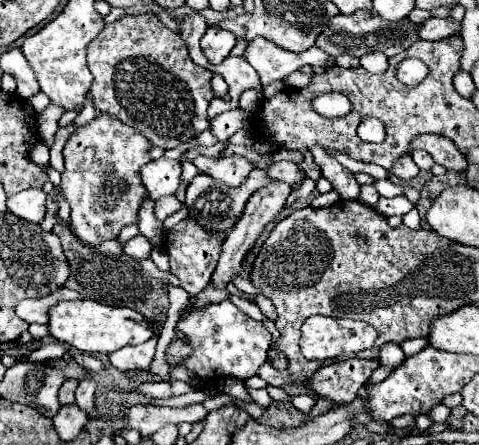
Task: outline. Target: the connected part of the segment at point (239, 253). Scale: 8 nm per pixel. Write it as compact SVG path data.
M273 182L269 184L269 188L261 188L259 192L255 192L251 198L249 198L249 204L245 204L245 210L239 218L239 222L235 224L235 228L231 230L231 234L227 236L225 244L223 244L223 252L221 252L221 258L219 258L219 264L217 264L217 270L209 282L209 286L199 292L197 296L189 298L189 306L181 312L181 318L187 316L187 312L193 308L193 310L203 310L205 306L209 304L217 304L217 302L223 302L223 300L229 300L229 290L227 290L227 284L233 282L235 276L239 276L239 272L243 270L243 260L245 256L249 254L249 250L253 248L253 244L257 242L257 238L261 236L261 232L265 230L265 226L279 214L279 210L283 208L287 196L291 194L291 186L285 184L285 182Z

